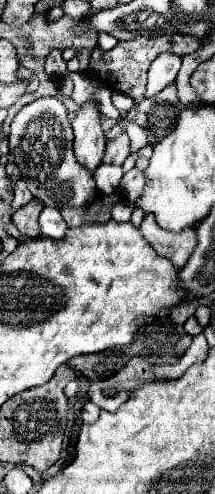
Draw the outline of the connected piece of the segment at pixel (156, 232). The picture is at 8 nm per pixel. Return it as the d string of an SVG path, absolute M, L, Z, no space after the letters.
M146 213L142 225L142 235L146 237L146 241L150 241L150 245L162 255L168 257L170 261L174 261L174 265L184 267L190 253L196 249L196 227L186 227L180 233L172 233L168 229L162 229L152 213Z

